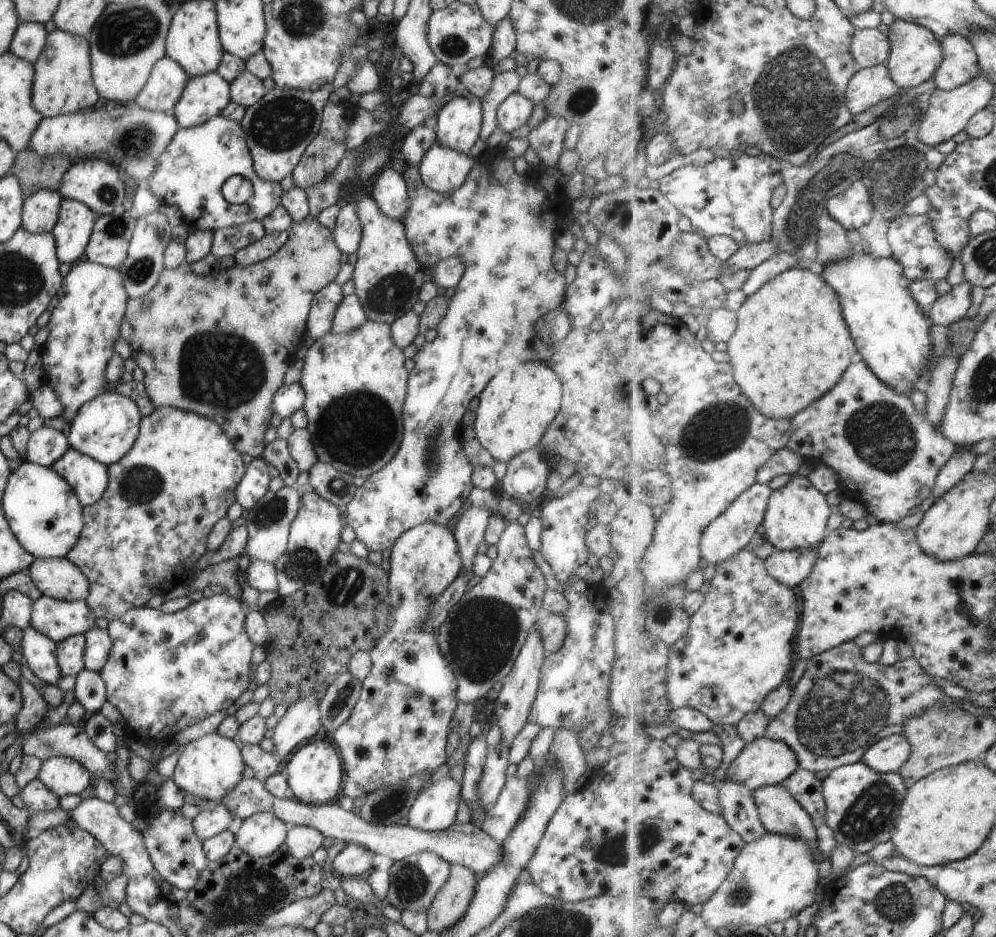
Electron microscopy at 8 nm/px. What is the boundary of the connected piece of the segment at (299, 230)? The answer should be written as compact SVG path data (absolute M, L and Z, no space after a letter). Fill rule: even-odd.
M310 215L305 216L301 222L293 222L287 232L288 236L285 243L275 254L262 262L245 267L233 264L230 268L224 269L214 266L209 274L197 276L191 272L188 264L184 261L179 266L175 266L175 268L163 268L159 274L157 283L147 294L143 294L139 298L129 299L126 302L124 318L132 329L130 341L127 342L131 350L130 358L143 371L144 378L142 384L144 385L149 401L153 404L153 408L170 407L211 419L231 440L235 451L239 455L248 454L251 457L260 457L261 452L264 450L264 433L272 417L271 400L273 394L275 394L275 390L284 384L282 379L285 371L296 360L296 352L304 340L305 324L313 294L316 294L323 286L330 284L335 279L336 273L339 272L340 268L339 258L341 258L341 252L335 246L335 242L333 242L332 230L321 226L316 218L312 218ZM144 301L149 301L149 303L147 307L142 308Z

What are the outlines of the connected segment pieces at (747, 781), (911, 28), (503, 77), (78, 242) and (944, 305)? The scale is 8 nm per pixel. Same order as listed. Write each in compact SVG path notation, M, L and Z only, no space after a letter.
M764 737L745 744L725 772L723 782L739 780L749 790L759 790L765 786L781 784L798 769L799 760L787 744Z
M895 19L889 27L887 38L891 46L891 57L885 66L891 72L891 80L899 88L915 88L930 80L929 78L934 78L943 62L943 48L940 39L933 31L918 23Z
M514 71L501 72L493 76L489 90L480 99L482 120L478 138L484 142L497 126L497 106L517 89L519 82L520 77Z
M61 198L57 223L50 231L59 263L73 264L84 253L96 217L85 204Z
M965 280L958 286L954 286L948 294L941 296L932 307L933 323L950 326L968 317L974 310L974 300L971 300L973 293L974 286Z

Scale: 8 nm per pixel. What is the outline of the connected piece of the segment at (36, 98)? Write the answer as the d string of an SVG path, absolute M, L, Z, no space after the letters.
M58 29L49 32L43 50L32 66L30 102L41 117L55 117L92 108L99 100L90 74L90 52L86 37Z

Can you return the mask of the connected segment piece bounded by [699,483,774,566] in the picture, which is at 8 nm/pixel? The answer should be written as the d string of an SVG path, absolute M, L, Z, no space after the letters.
M756 483L754 486L751 486L747 492L743 492L719 518L715 518L715 520L705 528L699 548L701 548L701 558L707 565L717 566L723 564L723 562L730 560L733 556L742 552L743 548L749 546L749 542L757 536L759 526L763 525L769 500L773 492L767 483Z

